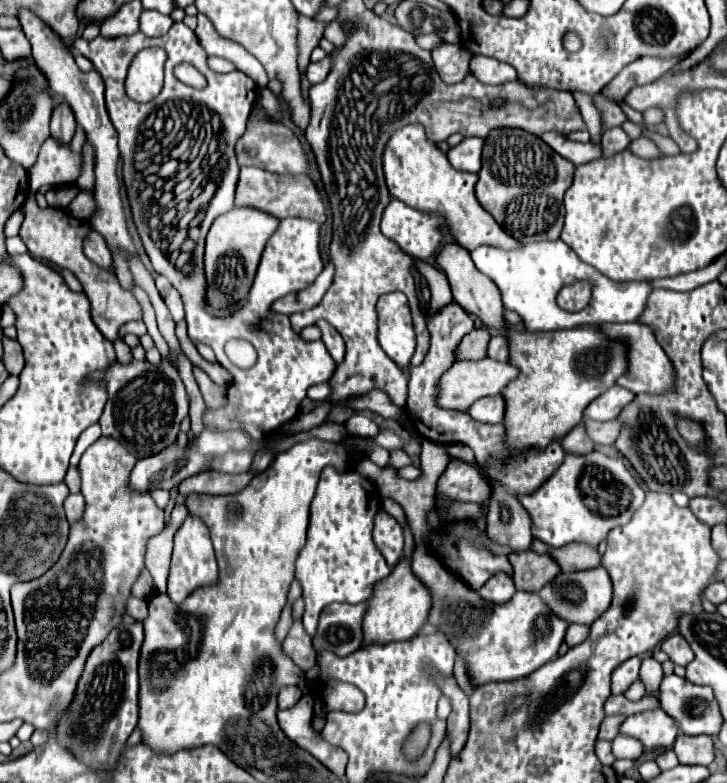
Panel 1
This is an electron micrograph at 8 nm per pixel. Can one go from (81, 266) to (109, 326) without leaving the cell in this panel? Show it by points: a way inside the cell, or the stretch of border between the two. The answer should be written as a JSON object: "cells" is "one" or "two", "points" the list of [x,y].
{"cells":"one","points":[[97,310],[107,327]]}

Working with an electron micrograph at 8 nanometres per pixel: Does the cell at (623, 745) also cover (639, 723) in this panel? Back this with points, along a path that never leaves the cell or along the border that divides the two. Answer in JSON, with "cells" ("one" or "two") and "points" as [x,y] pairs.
{"cells":"two","points":[[619,733],[623,734],[624,736],[629,736],[638,739],[640,740],[640,742],[643,742],[646,745]]}

